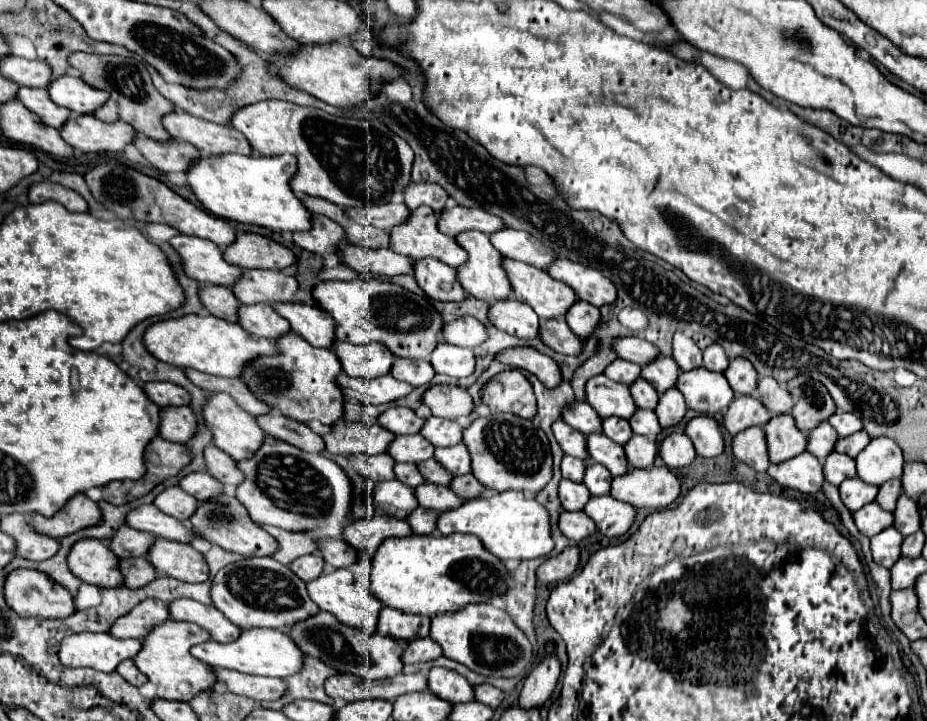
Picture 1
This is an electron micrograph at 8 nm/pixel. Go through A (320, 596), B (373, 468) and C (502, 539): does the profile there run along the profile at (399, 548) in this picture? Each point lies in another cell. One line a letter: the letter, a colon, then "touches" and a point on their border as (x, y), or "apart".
A: touches (376, 598)
B: apart
C: touches (476, 539)

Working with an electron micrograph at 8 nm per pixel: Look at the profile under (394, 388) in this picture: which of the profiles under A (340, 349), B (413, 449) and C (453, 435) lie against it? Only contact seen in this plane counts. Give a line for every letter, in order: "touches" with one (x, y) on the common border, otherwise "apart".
A: touches (362, 376)
B: apart
C: apart

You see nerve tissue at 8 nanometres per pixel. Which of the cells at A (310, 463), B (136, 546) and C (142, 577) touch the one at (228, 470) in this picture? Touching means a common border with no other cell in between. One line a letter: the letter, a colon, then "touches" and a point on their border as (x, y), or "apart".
A: touches (240, 473)
B: apart
C: apart

